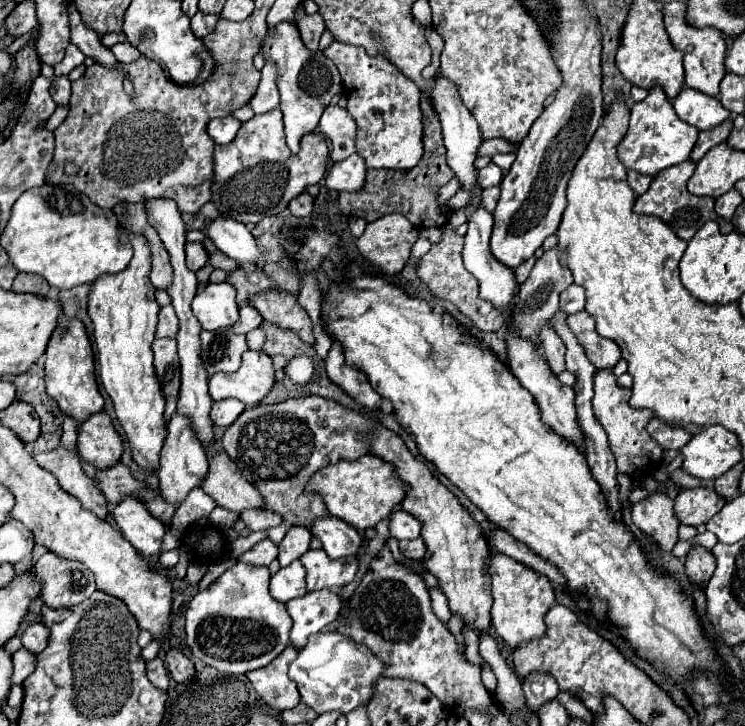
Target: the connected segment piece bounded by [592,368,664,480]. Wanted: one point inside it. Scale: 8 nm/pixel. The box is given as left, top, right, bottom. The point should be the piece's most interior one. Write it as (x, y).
(635, 451)

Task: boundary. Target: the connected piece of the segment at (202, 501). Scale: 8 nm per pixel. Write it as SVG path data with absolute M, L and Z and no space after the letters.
M192 488L186 496L184 504L180 504L178 514L172 520L172 526L168 526L166 538L164 538L164 550L172 550L180 546L182 532L194 524L200 518L206 518L216 508L216 502L210 500L208 494L204 494L200 488Z

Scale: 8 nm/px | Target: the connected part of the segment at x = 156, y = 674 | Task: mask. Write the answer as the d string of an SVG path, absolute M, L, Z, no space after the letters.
M154 658L154 660L146 662L146 674L148 674L148 680L156 688L160 688L160 690L168 688L168 670L166 670L166 666L160 658Z

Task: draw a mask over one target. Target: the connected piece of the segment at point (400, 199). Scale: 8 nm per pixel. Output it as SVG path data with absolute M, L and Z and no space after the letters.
M422 96L422 114L424 114L424 156L422 160L410 168L410 170L384 170L384 168L368 168L366 172L366 184L356 192L340 192L338 204L340 212L346 216L360 216L366 222L378 220L386 214L402 214L406 216L414 228L428 228L428 226L442 226L448 220L448 206L438 208L434 206L434 198L438 194L438 188L444 186L454 178L454 172L450 172L450 166L446 164L446 148L442 142L442 130L440 120L430 106L430 102Z

